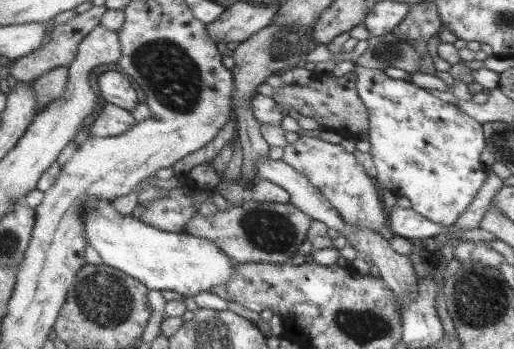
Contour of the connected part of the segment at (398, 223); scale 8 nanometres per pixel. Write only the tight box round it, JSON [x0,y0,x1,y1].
[388,207,460,239]

